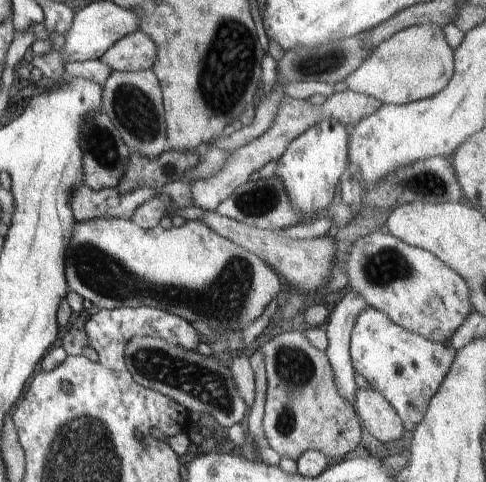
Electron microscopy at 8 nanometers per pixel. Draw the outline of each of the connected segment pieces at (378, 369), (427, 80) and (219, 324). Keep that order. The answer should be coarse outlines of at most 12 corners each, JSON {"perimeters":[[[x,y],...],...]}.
{"perimeters":[[[370,305],[354,322],[354,372],[409,434],[457,353]],[[436,24],[404,28],[345,78],[382,105],[436,96],[454,72]],[[76,222],[69,290],[241,333],[282,278],[204,222]]]}

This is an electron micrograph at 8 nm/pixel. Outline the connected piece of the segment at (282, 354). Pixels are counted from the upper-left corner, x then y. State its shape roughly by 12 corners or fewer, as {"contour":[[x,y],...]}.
{"contour":[[303,327],[260,350],[263,429],[295,461],[361,445],[325,351]]}

